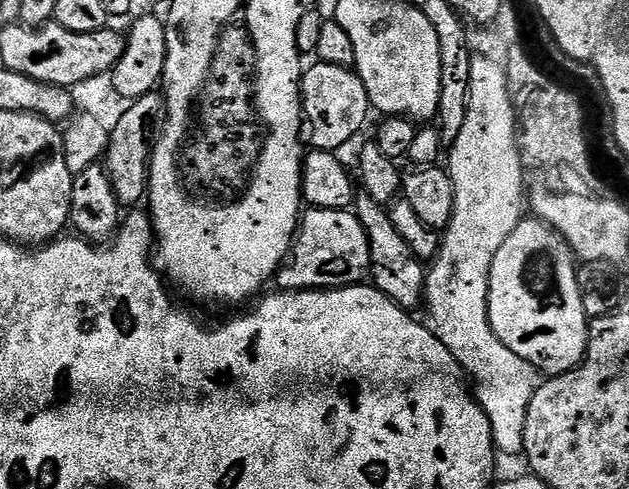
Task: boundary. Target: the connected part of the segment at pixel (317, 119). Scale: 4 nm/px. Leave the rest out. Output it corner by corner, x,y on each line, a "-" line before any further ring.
314,62
314,67
306,66
301,76
301,114
304,126
307,128
307,139
319,151
340,152
365,127
365,122
371,116
369,94
363,81
357,76
353,67
331,65
330,63

